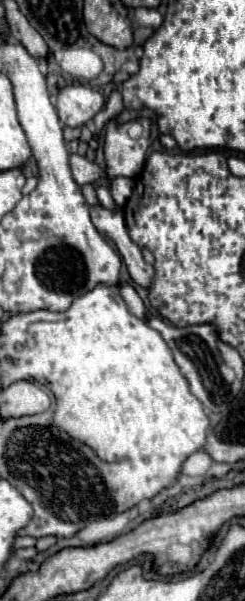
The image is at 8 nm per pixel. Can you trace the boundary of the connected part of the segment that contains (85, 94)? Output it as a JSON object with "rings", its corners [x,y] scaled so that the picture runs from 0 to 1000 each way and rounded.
{"rings":[[[282,141],[233,158],[233,188],[257,208],[339,211],[363,205],[429,175],[429,161],[347,141]]]}

